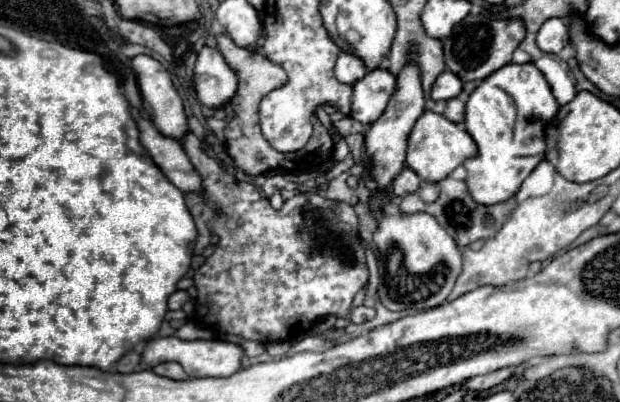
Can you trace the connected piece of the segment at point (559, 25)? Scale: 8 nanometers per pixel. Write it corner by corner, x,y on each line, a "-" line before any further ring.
549,19
543,23
537,33
537,45
543,53
561,53
561,49
569,43
569,27
563,19

